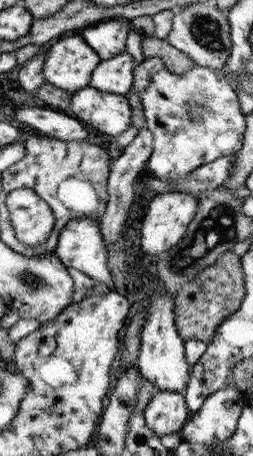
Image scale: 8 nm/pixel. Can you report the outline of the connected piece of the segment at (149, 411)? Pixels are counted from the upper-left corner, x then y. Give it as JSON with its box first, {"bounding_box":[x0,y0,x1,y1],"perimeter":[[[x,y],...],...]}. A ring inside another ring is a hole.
{"bounding_box":[144,390,191,437],"perimeter":[[[161,390],[146,404],[144,421],[152,432],[163,437],[179,433],[190,420],[191,413],[181,393]]]}

